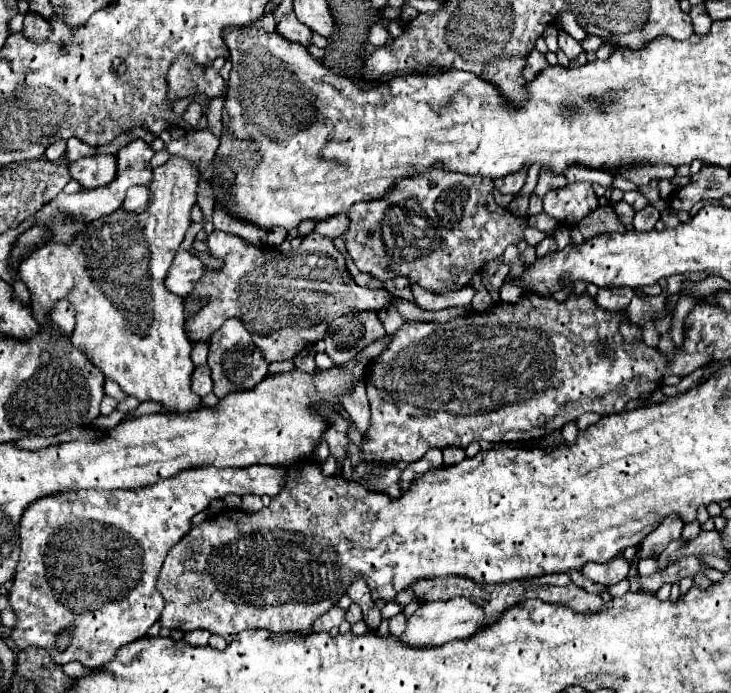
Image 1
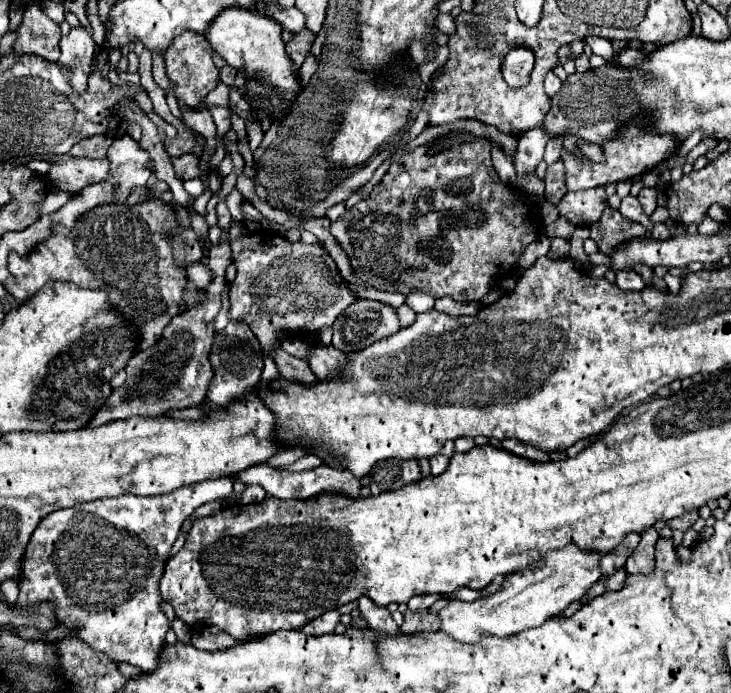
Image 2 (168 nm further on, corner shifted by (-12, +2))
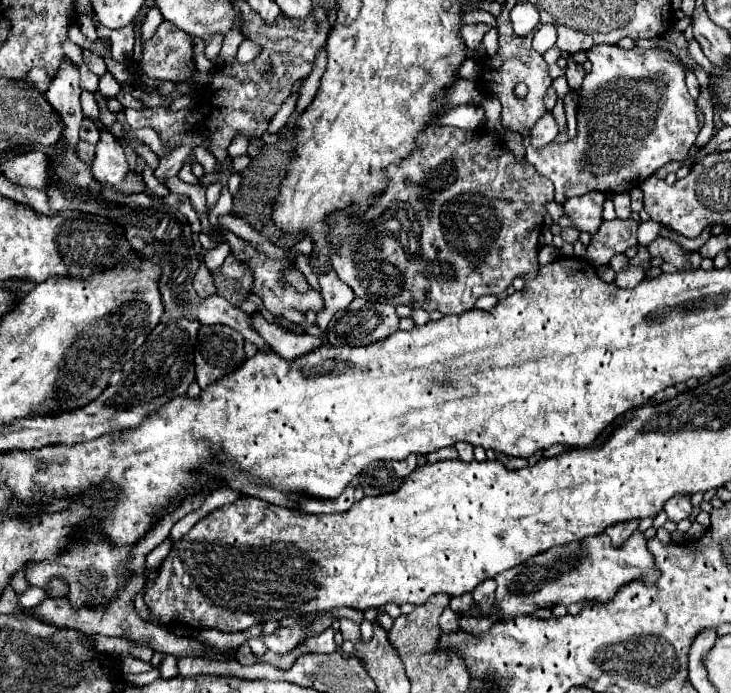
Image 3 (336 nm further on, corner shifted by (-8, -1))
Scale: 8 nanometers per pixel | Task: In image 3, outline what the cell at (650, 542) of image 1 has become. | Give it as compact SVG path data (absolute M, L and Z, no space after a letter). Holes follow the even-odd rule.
M674 495L674 497L668 499L668 503L664 505L664 511L666 511L668 519L674 521L674 523L690 517L690 511L692 511L690 497L688 497L688 495Z

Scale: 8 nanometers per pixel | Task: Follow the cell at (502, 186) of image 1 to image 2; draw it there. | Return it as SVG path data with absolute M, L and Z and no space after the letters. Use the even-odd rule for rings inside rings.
M532 128L524 132L524 136L518 138L518 150L514 154L516 174L518 178L524 178L536 170L536 166L542 162L544 146L550 138L542 128Z

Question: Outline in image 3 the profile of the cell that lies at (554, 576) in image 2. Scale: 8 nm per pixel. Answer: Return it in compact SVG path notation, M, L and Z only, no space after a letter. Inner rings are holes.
M634 531L622 547L614 547L606 533L584 537L576 543L566 543L552 547L544 553L534 555L526 565L516 565L500 575L496 599L500 605L500 617L514 619L520 615L530 615L540 607L554 607L558 603L572 605L578 601L588 603L608 603L614 595L632 581L642 581L644 585L656 583L660 571L654 565L654 557L646 547L646 537L640 531Z

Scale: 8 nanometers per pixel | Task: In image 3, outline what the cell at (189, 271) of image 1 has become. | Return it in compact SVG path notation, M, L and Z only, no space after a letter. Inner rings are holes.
M200 261L200 267L198 267L196 275L194 275L194 289L196 289L196 293L198 293L202 299L204 299L204 297L210 297L210 295L216 293L214 279L212 279L210 271L206 269L206 265L204 265L202 261Z

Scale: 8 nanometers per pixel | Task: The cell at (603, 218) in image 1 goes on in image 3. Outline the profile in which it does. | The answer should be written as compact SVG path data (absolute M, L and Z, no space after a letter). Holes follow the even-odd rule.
M628 219L628 221L604 221L598 229L596 235L592 235L592 241L588 245L588 261L596 267L608 265L608 261L624 253L628 247L638 245L636 241L636 231L638 231L638 221Z

